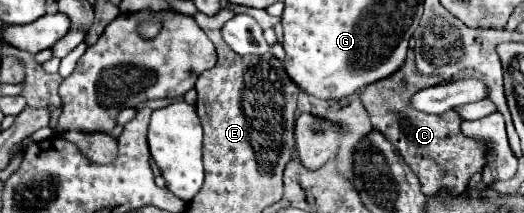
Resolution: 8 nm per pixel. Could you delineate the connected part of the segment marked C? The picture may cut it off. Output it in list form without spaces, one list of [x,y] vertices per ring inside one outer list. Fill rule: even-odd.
[[[409,50],[405,64],[395,74],[377,80],[361,90],[361,100],[371,116],[373,128],[395,144],[405,162],[409,162],[409,166],[417,174],[423,186],[423,194],[433,194],[433,190],[439,190],[441,186],[453,186],[453,190],[461,192],[467,188],[469,178],[475,172],[481,172],[481,166],[485,164],[483,146],[481,142],[473,142],[473,138],[465,138],[461,134],[461,118],[453,110],[437,116],[417,112],[409,106],[409,98],[413,92],[435,84],[441,84],[441,80],[417,74],[413,66],[413,50]]]

